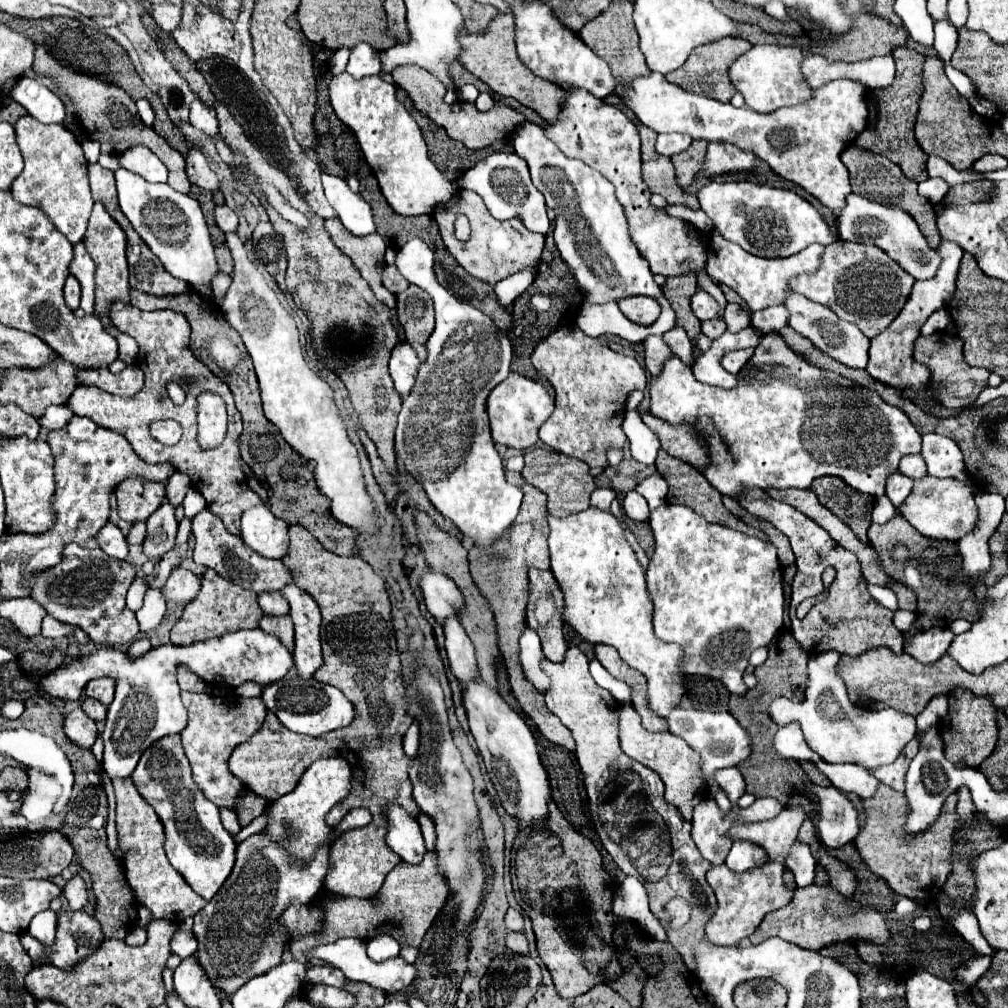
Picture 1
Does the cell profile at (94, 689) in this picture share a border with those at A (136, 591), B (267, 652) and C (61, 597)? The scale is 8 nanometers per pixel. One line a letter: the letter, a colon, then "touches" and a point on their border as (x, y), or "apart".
A: apart
B: touches (114, 685)
C: apart

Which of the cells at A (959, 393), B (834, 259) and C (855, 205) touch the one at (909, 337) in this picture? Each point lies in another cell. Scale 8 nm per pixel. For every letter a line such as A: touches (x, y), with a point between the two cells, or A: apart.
A: touches (928, 369)
B: touches (898, 314)
C: touches (937, 269)

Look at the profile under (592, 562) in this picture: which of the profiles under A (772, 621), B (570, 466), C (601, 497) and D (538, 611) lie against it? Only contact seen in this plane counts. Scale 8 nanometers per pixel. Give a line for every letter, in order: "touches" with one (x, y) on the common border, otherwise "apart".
A: touches (654, 630)
B: touches (568, 515)
C: touches (598, 508)
D: touches (562, 593)

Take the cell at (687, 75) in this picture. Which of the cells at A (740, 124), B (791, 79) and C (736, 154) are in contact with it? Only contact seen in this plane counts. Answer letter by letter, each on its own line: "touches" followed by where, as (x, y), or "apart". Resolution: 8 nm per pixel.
A: touches (694, 92)
B: touches (729, 69)
C: apart

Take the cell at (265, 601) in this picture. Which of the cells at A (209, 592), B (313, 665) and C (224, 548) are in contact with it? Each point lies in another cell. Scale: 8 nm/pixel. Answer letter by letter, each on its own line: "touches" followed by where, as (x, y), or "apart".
A: touches (259, 605)
B: touches (287, 600)
C: touches (269, 590)

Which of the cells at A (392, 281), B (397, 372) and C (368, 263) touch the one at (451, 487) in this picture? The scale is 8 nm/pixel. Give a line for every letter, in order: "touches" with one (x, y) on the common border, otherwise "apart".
A: touches (399, 271)
B: touches (415, 378)
C: touches (384, 256)

